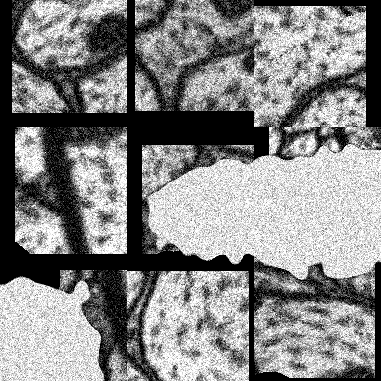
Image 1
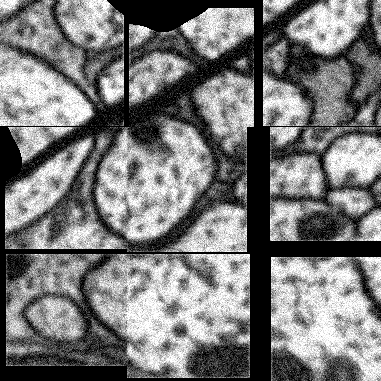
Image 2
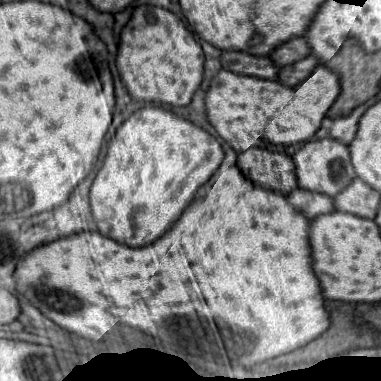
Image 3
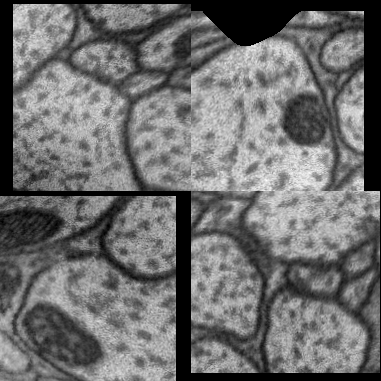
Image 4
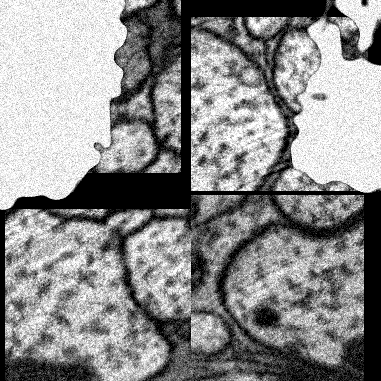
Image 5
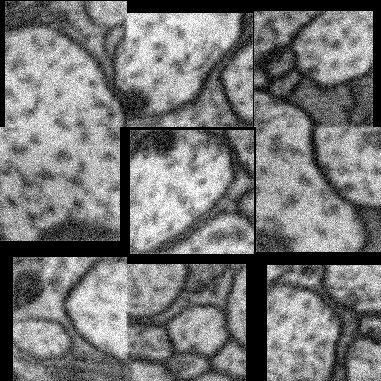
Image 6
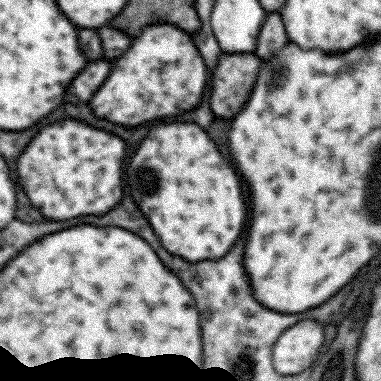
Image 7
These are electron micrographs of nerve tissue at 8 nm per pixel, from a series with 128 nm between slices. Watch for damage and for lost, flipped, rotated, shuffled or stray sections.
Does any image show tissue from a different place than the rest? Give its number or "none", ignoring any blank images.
none

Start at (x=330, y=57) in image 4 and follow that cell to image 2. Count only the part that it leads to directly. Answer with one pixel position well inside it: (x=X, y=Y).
(x=94, y=17)

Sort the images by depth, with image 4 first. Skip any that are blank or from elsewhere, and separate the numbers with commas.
4, 3, 5, 6, 1, 7, 2

